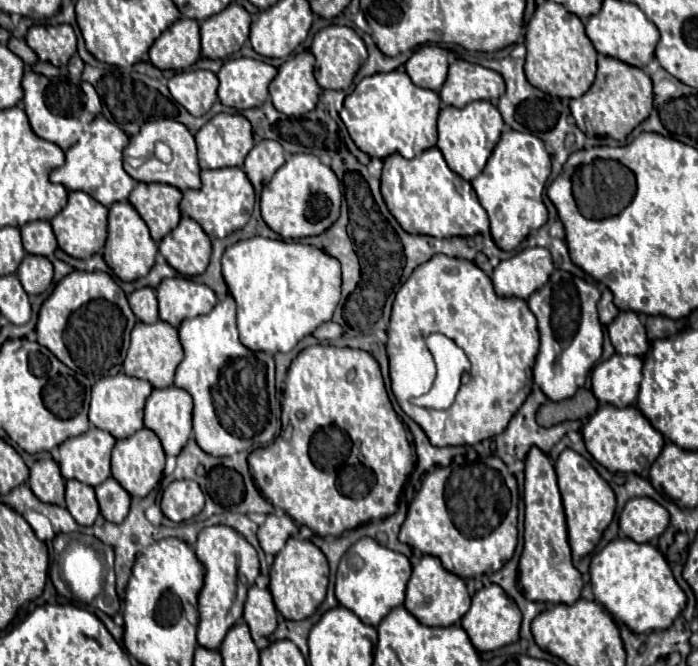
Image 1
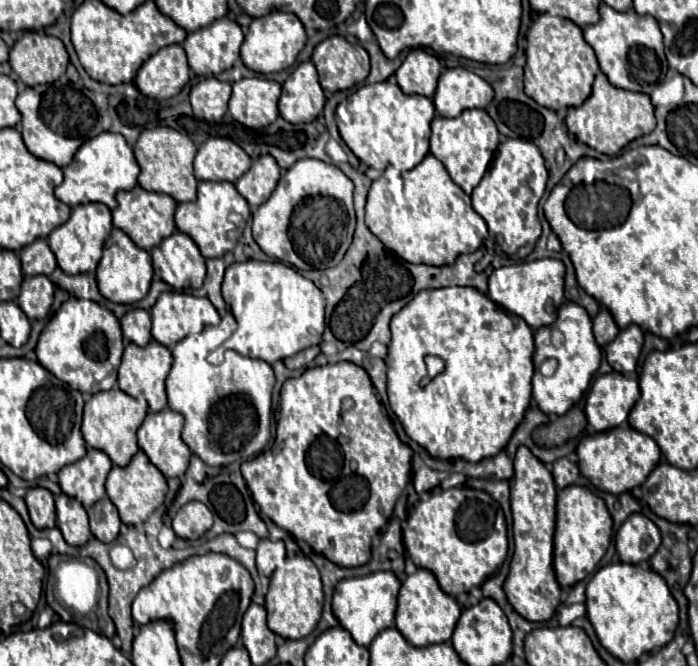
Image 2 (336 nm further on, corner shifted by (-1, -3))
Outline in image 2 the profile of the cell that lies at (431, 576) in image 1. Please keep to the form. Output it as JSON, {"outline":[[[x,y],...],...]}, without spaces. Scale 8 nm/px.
{"outline":[[[418,568],[416,574],[408,576],[402,582],[400,594],[398,594],[398,610],[396,610],[396,628],[402,632],[402,636],[414,644],[414,646],[428,646],[438,642],[448,642],[452,638],[454,626],[460,618],[460,604],[450,594],[442,592],[438,586],[434,574],[426,568]]]}

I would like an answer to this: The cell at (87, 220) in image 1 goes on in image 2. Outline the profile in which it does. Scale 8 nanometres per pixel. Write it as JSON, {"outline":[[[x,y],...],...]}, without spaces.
{"outline":[[[80,204],[72,208],[72,214],[68,222],[54,228],[48,236],[48,244],[58,260],[58,266],[66,270],[66,274],[94,274],[100,258],[102,258],[102,246],[112,230],[112,214],[108,206],[104,204]]]}

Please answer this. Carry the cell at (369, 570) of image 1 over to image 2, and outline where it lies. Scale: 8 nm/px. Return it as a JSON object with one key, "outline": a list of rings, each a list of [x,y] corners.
{"outline":[[[378,570],[360,578],[344,578],[334,588],[334,598],[332,598],[334,616],[338,618],[340,626],[352,634],[356,644],[370,646],[370,642],[380,630],[394,626],[398,590],[400,590],[400,580],[390,570]]]}

